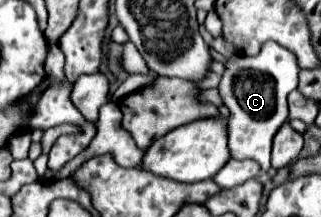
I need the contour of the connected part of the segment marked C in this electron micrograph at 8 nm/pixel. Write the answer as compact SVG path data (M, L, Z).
M265 42L265 46L261 46L261 52L255 56L235 54L225 62L219 94L223 98L223 104L229 108L227 136L233 158L251 158L261 166L263 172L271 168L271 140L289 116L287 96L297 88L297 74L297 58L275 42Z

